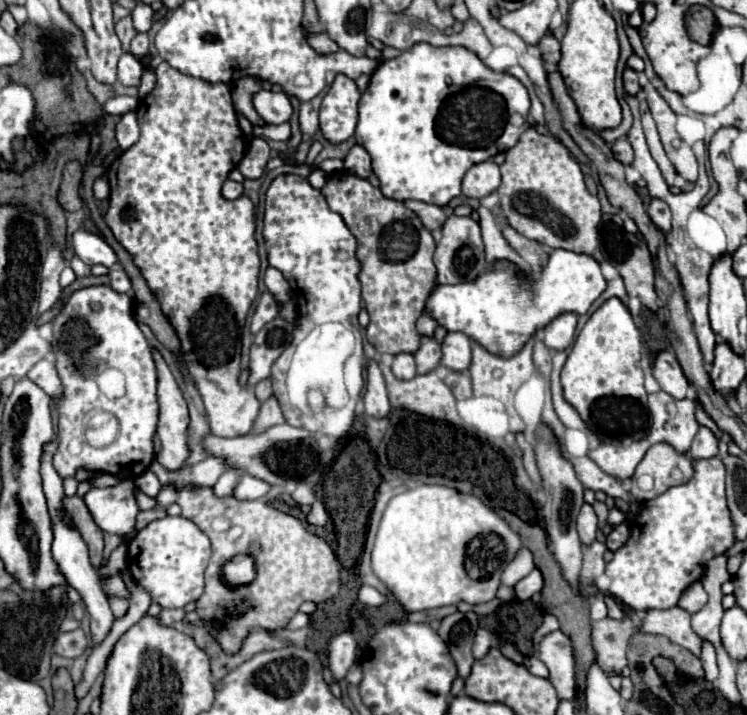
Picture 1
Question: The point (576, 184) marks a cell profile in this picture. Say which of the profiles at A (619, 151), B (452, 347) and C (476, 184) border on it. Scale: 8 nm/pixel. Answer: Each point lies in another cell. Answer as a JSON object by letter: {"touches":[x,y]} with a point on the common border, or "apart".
{"A":"apart","B":"apart","C":{"touches":[501,177]}}

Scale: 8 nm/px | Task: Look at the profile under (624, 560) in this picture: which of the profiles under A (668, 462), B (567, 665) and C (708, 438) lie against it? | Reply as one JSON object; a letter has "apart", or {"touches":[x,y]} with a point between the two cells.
{"A":{"touches":[671,487]},"B":"apart","C":{"touches":[705,458]}}

